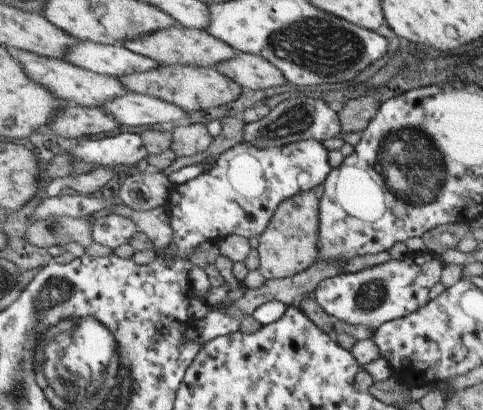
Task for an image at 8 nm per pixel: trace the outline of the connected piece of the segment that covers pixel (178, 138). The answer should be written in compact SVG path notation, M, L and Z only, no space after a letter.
M192 123L180 125L174 129L171 149L177 156L194 156L206 152L213 138L208 132L206 125Z

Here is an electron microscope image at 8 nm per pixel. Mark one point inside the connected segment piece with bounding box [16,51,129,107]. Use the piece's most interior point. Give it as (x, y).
(72, 83)

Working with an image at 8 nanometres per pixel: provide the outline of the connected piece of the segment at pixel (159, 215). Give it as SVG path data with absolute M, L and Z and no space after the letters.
M126 205L109 209L109 212L118 212L125 217L131 218L139 230L147 234L153 242L153 249L166 249L173 243L174 231L170 224L170 217L167 208L158 207L149 211L135 211Z

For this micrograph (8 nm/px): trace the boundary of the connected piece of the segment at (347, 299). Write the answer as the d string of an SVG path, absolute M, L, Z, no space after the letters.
M415 252L400 260L389 261L357 273L337 274L322 280L314 290L316 302L335 320L371 326L375 332L382 324L412 314L424 306L430 288L440 282L443 264L430 252Z

